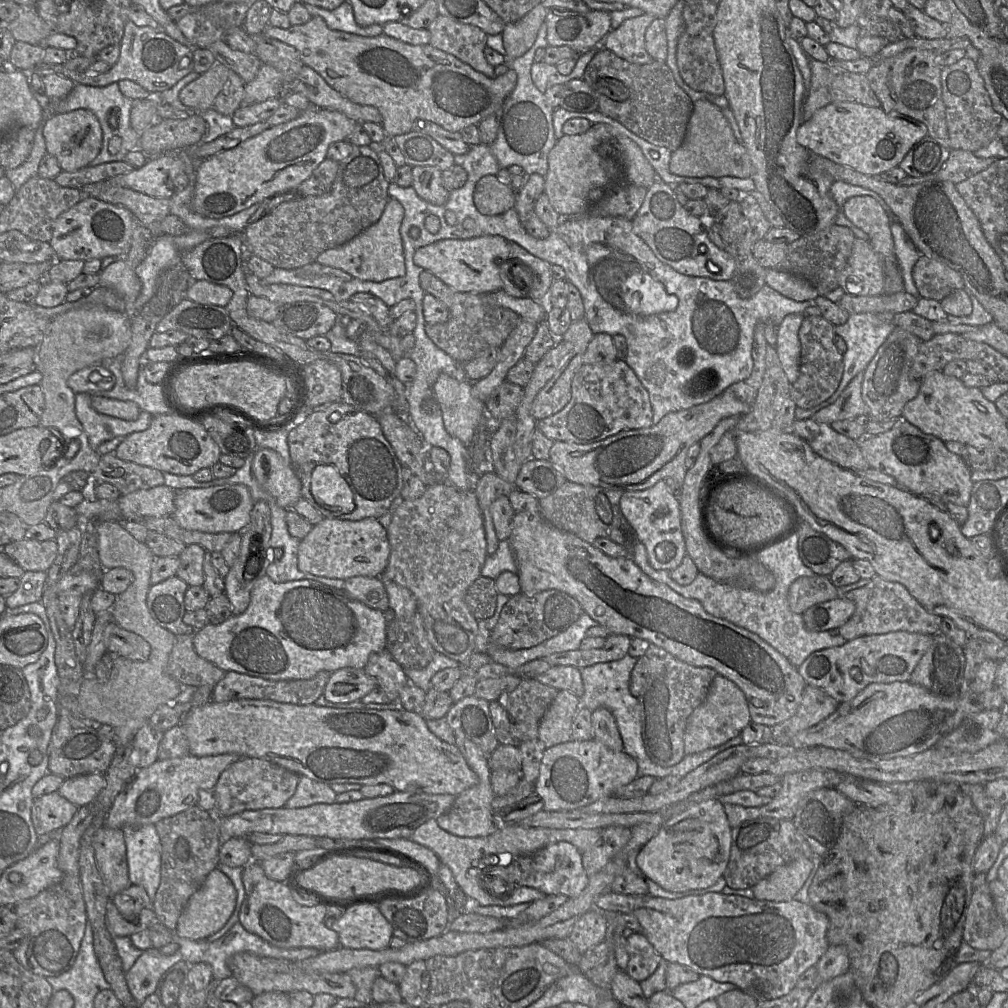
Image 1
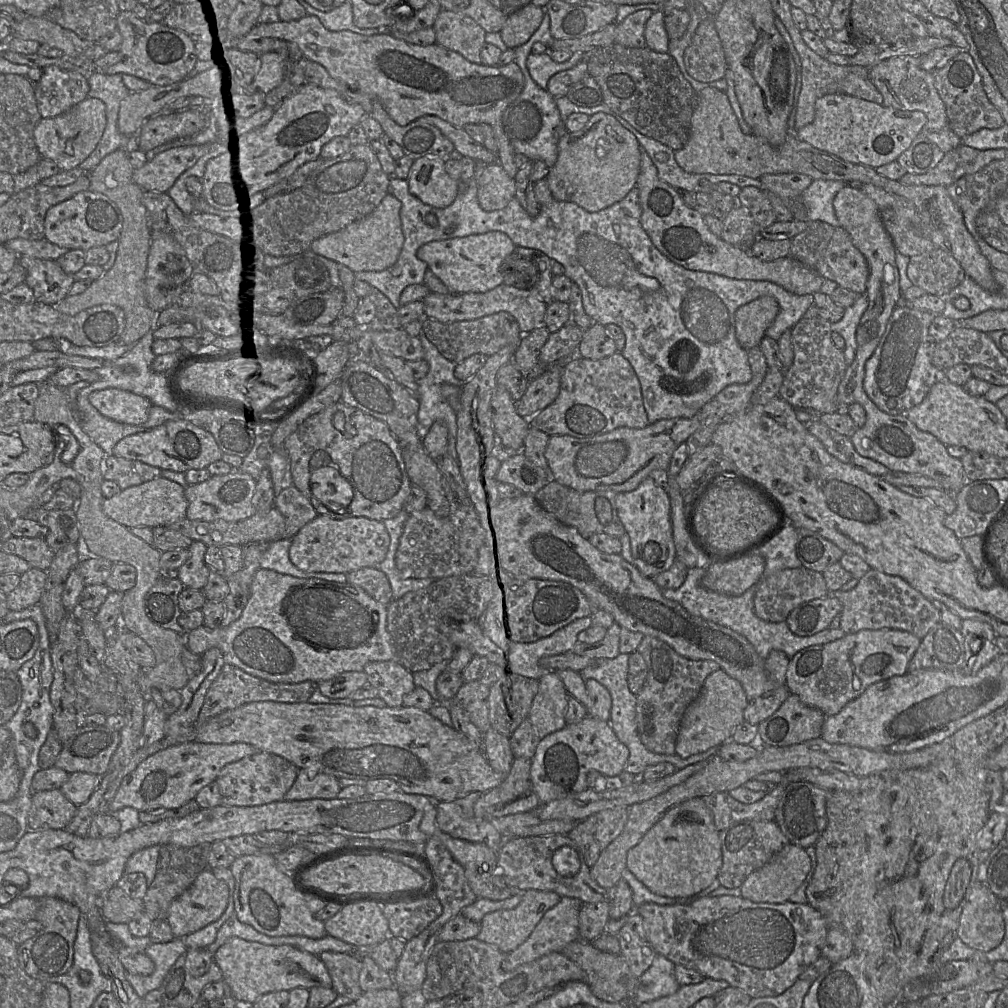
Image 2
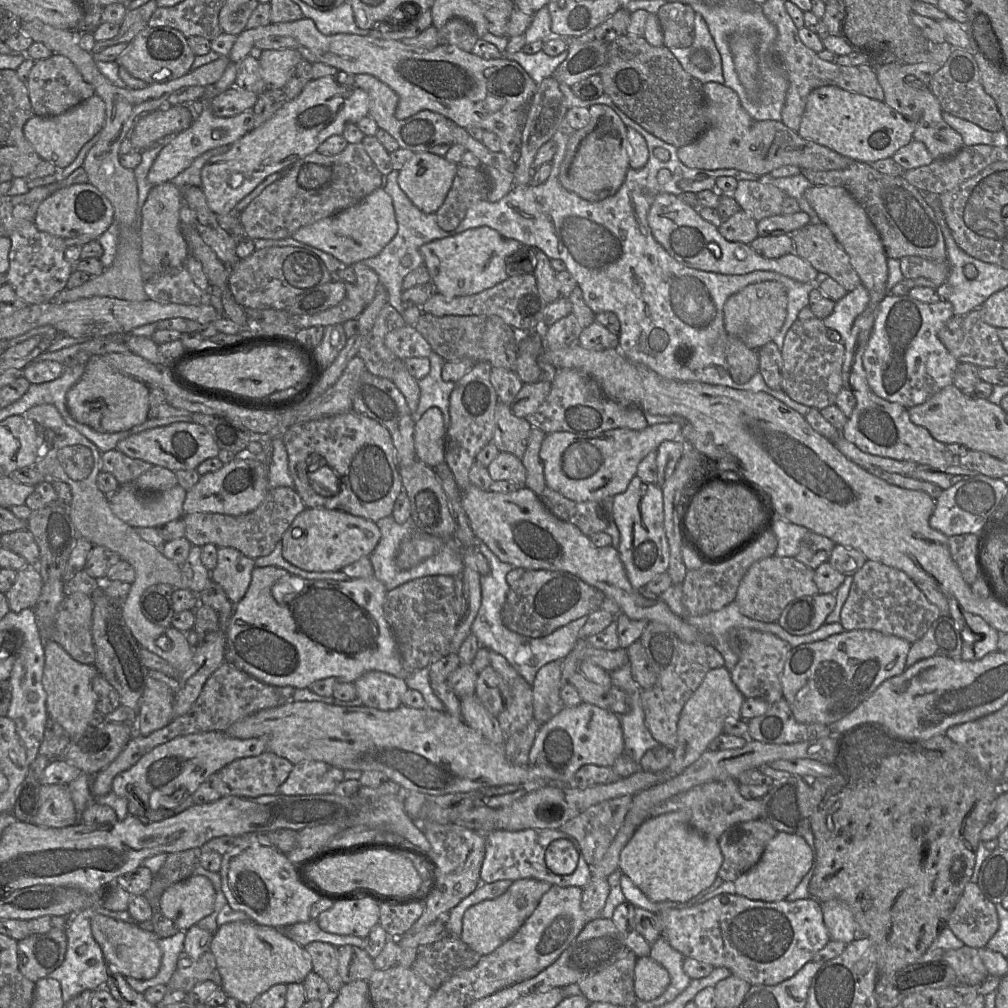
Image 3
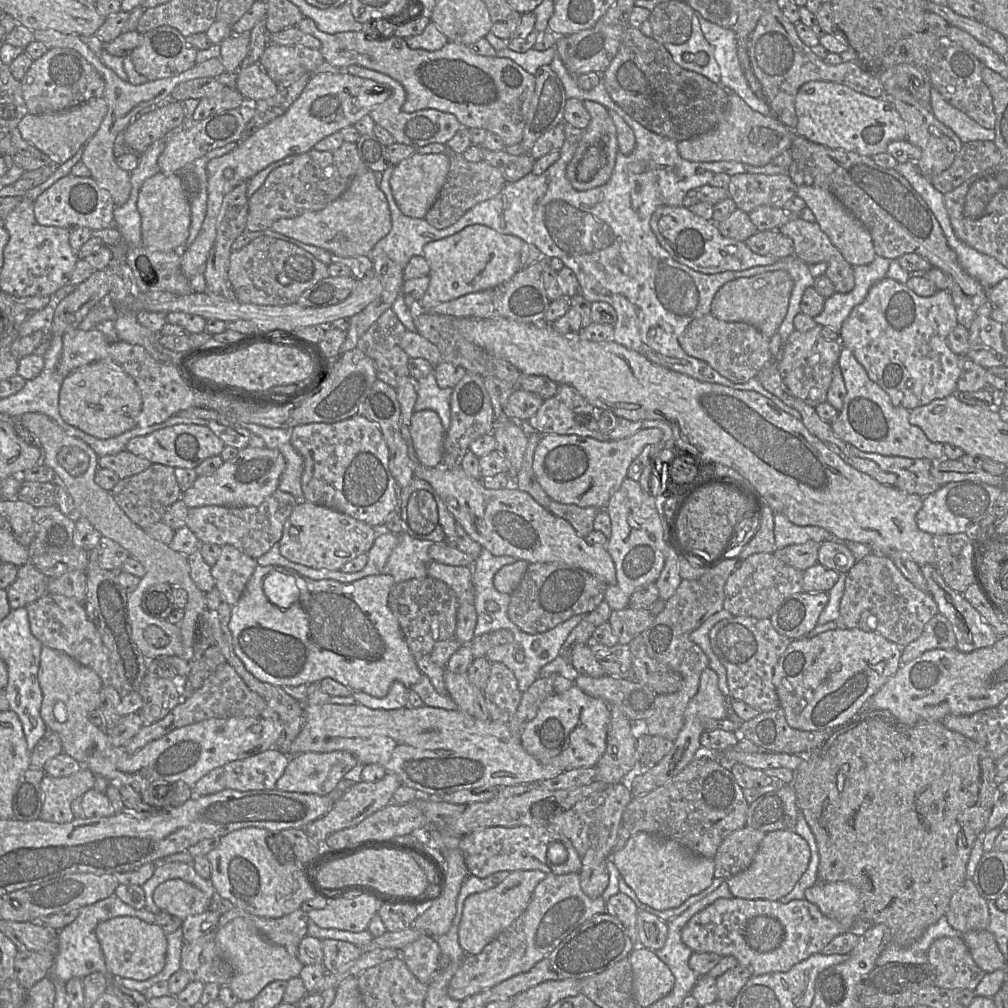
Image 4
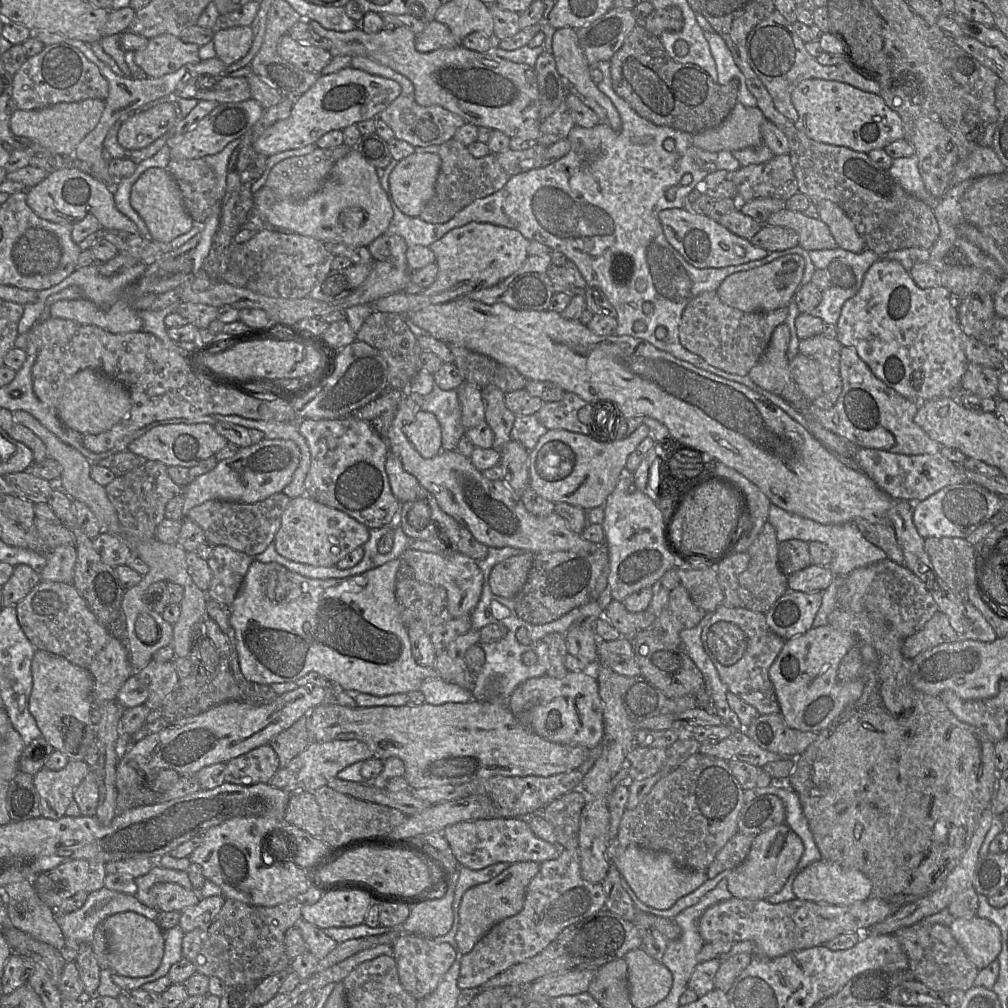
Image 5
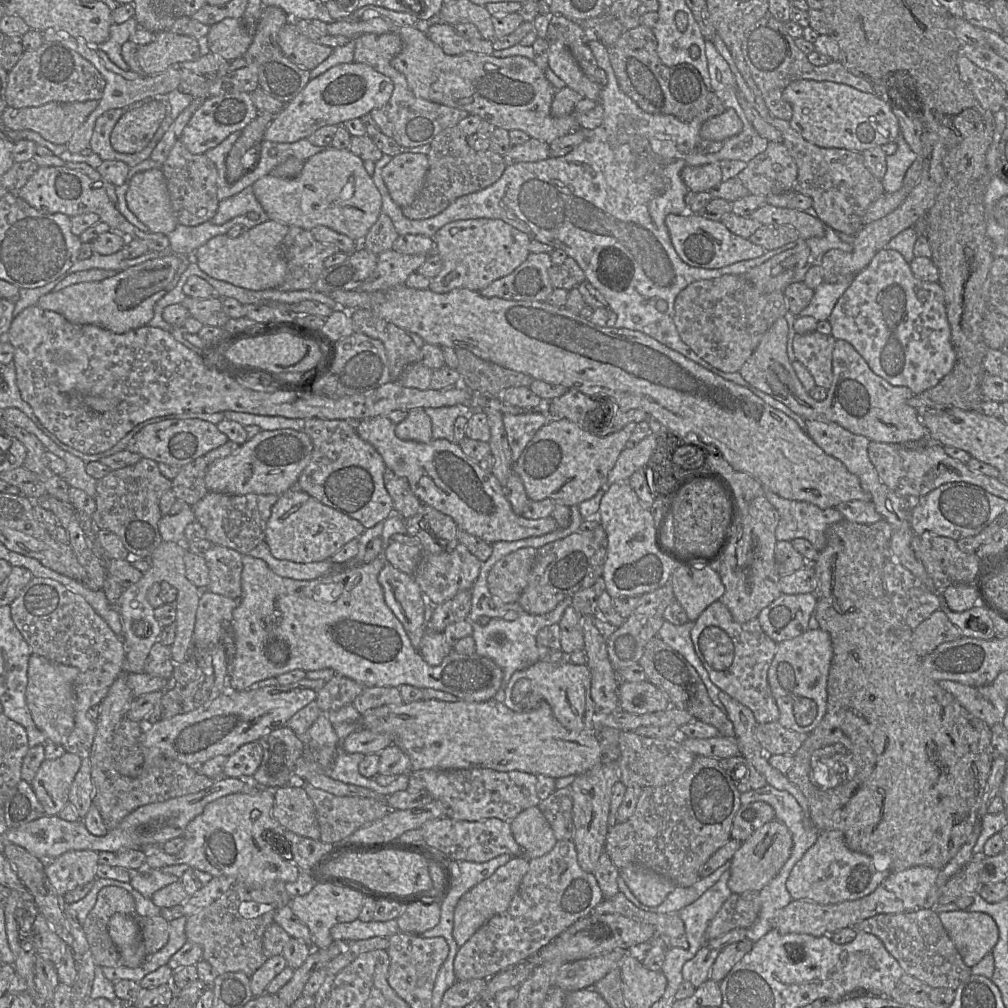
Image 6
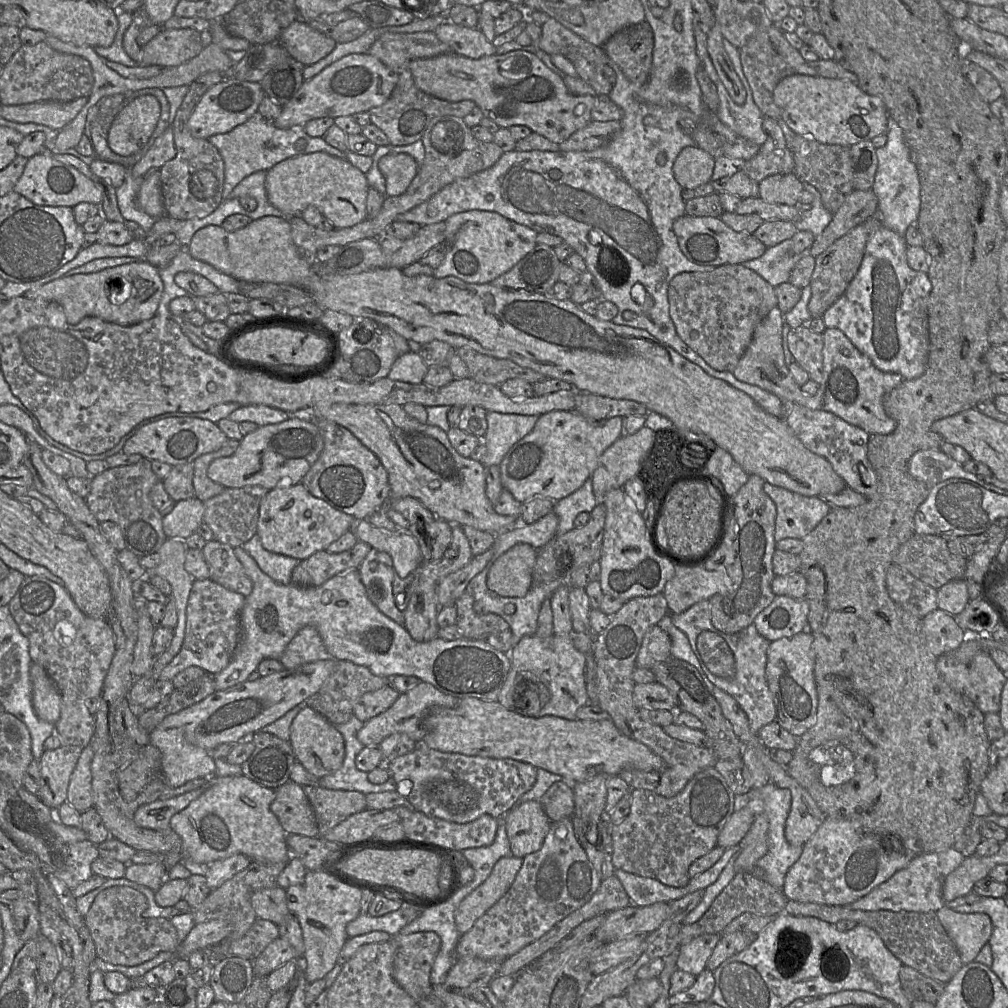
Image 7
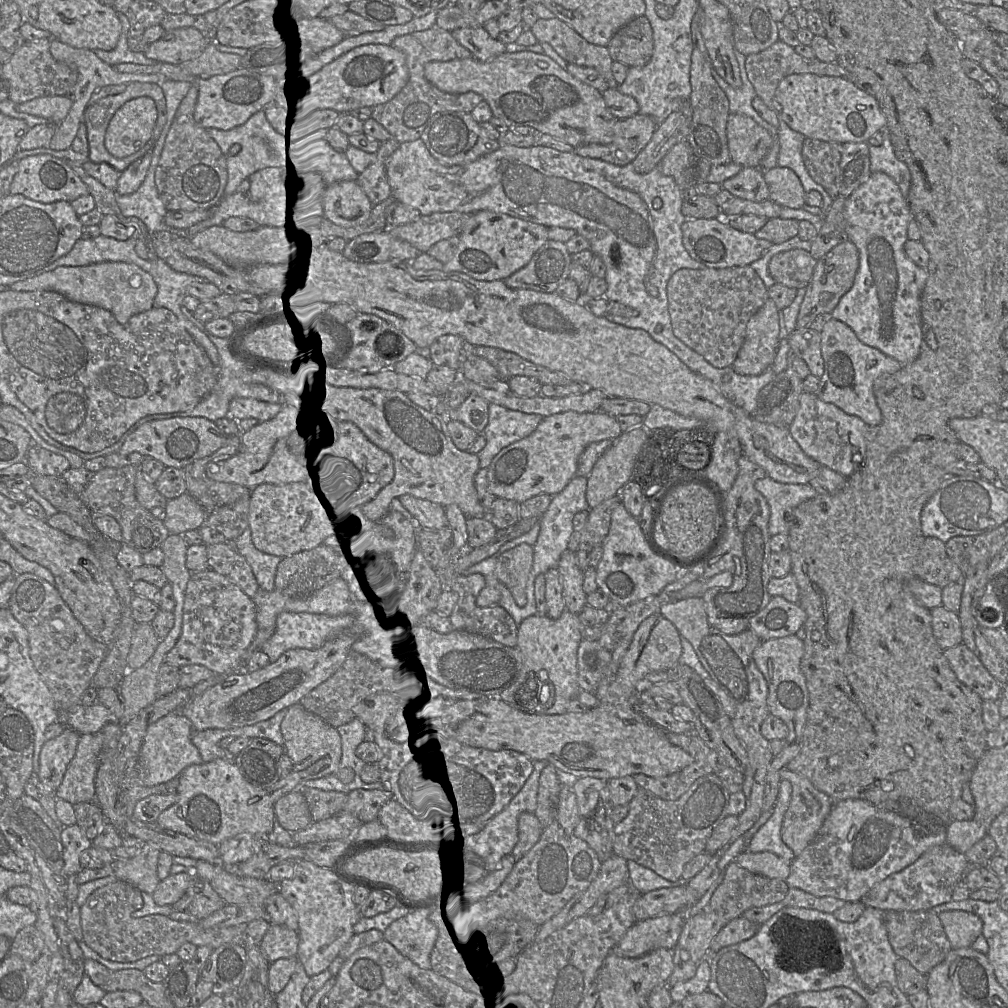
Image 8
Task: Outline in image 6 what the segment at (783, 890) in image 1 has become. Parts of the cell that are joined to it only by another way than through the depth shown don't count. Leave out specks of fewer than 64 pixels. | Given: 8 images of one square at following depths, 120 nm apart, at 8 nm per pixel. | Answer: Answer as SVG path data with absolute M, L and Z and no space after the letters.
M772 820L756 830L750 838L742 842L731 860L728 887L734 894L748 891L760 892L780 872L789 859L793 848L792 835L782 822Z

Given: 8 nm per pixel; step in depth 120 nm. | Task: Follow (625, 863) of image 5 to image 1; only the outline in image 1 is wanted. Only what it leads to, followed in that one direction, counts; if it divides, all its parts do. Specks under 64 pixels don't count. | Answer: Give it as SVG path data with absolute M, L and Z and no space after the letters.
M709 799L690 805L681 813L667 818L655 836L648 841L636 857L637 866L646 877L669 892L685 892L712 886L723 877L731 850L731 825L718 799Z

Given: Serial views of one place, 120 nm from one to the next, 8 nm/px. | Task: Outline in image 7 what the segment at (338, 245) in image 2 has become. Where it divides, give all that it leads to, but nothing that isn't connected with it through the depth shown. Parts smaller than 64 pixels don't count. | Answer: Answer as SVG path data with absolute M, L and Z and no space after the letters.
M314 152L283 160L268 170L265 180L269 202L280 210L285 218L301 216L302 211L312 205L324 214L334 228L352 227L367 219L366 203L369 187L366 175L361 170L346 158L336 157L326 152Z

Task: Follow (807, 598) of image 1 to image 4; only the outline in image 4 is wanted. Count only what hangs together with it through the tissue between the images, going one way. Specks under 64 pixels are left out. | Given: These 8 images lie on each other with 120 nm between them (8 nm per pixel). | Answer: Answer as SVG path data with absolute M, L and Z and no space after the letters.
M773 553L750 555L725 584L724 609L733 616L770 619L788 597L803 592L803 572L780 561Z

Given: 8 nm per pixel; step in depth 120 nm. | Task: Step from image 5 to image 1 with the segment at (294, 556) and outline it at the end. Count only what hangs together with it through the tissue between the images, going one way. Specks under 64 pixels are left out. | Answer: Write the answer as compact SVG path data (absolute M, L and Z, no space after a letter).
M324 518L300 540L297 565L304 573L327 578L342 580L355 576L380 578L388 565L389 555L388 533L377 519L341 521Z

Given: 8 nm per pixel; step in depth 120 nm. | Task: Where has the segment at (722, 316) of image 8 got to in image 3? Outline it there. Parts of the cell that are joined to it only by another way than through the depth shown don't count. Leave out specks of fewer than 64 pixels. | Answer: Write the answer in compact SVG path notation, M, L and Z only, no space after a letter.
M728 335L726 349L727 370L737 384L746 383L759 370L758 351L750 349L741 340Z

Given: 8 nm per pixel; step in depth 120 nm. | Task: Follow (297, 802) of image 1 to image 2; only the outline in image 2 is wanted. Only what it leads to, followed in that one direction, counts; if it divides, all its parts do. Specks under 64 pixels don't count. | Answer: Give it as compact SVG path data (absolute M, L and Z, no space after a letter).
M299 769L292 787L285 794L285 800L332 799L341 790L338 779L330 774Z

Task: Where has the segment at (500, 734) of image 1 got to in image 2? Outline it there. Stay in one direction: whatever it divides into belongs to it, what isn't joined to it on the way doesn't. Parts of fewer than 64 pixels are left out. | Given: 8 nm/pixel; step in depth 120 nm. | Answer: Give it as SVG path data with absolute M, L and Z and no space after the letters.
M500 671L487 696L491 728L509 738L528 718L538 688L536 679Z

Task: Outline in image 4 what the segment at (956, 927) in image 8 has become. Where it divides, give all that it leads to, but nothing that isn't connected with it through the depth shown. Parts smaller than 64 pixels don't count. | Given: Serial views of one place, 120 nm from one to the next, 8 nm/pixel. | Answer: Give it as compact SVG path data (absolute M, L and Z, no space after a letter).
M975 930L961 934L977 966L985 973L1005 969L1004 957L988 930Z

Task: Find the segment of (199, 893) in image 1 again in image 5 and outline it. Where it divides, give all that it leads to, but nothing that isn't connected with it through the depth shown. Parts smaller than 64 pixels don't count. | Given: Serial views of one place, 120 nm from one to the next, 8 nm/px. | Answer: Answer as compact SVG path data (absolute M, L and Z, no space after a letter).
M161 882L152 886L151 896L158 908L163 911L182 911L199 903L193 890L187 890L177 883Z

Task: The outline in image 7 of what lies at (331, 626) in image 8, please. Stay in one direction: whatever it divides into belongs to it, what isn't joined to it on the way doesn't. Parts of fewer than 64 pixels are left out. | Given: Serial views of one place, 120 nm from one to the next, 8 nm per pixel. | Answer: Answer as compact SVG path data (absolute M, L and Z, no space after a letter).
M313 626L303 627L289 642L279 661L287 669L318 661L334 659L326 650L322 638Z

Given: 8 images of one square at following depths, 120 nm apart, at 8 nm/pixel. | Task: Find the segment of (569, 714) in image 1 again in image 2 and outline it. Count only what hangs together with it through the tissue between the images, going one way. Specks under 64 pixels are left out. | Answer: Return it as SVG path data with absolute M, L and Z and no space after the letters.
M550 671L538 681L538 692L528 718L542 739L567 725L565 715L569 694L557 672Z

